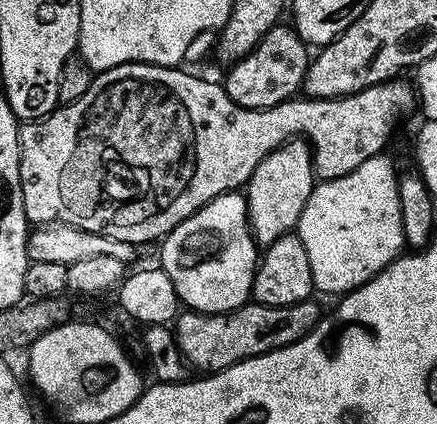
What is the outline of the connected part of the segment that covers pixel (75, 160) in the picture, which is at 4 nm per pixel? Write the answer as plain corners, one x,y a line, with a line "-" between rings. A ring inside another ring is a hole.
128,62
127,64
119,64
118,66
116,66
115,68
111,68
110,70
100,71
100,73
98,73
96,77
94,77
91,88
87,88
87,92
83,92
83,96
79,96
79,100
75,100
74,102
68,104
58,105
57,109
52,110
52,112
50,112
50,114
48,114
45,118
42,118
36,122
22,125
20,127
19,133
21,136
21,191
23,192
23,208
25,209
25,219
27,219
29,223
37,228
50,224
61,223
67,226
74,226
74,228
76,228
77,230
95,232
96,234
107,236
108,238
123,240
124,242
131,242
134,244
140,244
140,242
151,242
155,238
157,238
156,240
161,240
164,239
166,234
170,234
171,231
174,230
176,226
179,225
183,220
187,220
192,214
194,214
195,212
199,212
199,208
203,208
205,205
207,205
208,202
210,202
211,200
215,200
215,196
240,191
242,187
246,185
246,182
249,181
249,177
252,176
252,173
255,172
256,165
259,164
259,162
263,160
263,158
267,156
271,151
279,148
290,139
300,139
303,136
304,140
309,143
309,149
312,150
313,157
313,172
314,175
316,175
316,177
320,179
320,181
331,182
337,177
347,176
348,173
353,172
355,168
358,168
358,166
363,164
365,160
369,160
372,157
380,155
382,151
385,150
384,146
388,144
389,137
392,136
393,129
395,129
397,126
397,121
399,121
400,118
403,117
404,114
412,108
413,102
415,106
414,87
410,85
410,83
409,87
407,83
401,82
402,80
390,80
387,82
380,82
379,84
375,84
374,86
372,86
371,88
367,88
363,92
355,92
354,94
348,94
347,96
343,96
342,98
306,98
304,96
297,96
290,101
275,104
274,106
272,106
271,108
267,108
266,110
252,110
251,108
243,108
239,104
235,104
231,100
231,96
227,96
224,85
222,85
220,81
208,82
207,79
196,78
195,75
188,74
188,72
190,71
185,68
174,68
172,66
153,66
152,64
150,64
150,62
-
108,170
110,170
110,172
113,173
119,181
125,182
126,188
129,189
126,194
125,186
121,182
109,182
106,184
106,186
104,186
105,173
107,173

